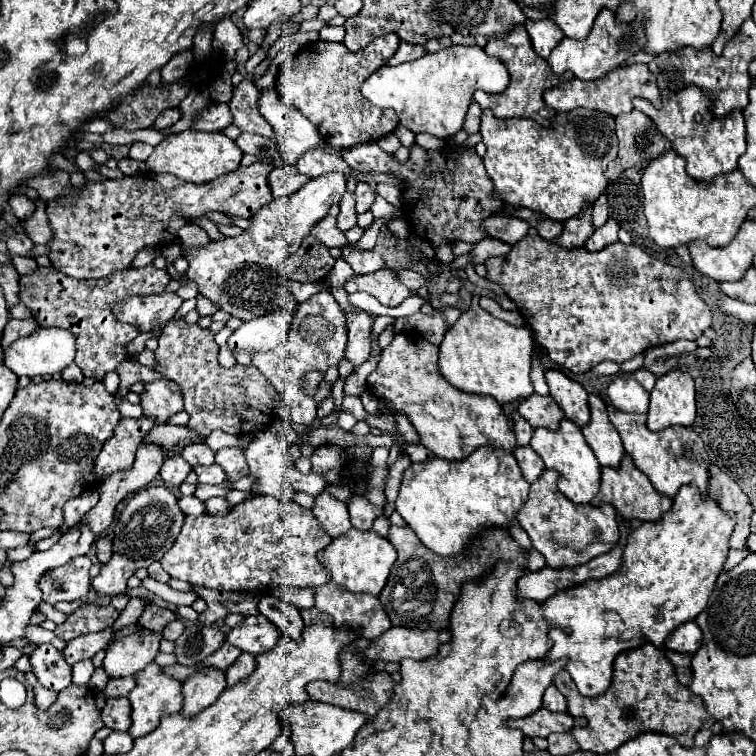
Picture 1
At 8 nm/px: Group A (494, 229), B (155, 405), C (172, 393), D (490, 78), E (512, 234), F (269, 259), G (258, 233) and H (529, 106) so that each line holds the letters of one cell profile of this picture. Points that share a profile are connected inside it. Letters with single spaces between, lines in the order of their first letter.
A E
B C
D
F G
H

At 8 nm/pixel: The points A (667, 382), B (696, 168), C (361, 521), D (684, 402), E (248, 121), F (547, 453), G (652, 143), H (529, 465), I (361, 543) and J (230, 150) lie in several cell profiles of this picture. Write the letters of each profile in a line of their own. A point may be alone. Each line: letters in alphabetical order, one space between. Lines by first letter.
A D
B
C
E
F
G
H
I
J

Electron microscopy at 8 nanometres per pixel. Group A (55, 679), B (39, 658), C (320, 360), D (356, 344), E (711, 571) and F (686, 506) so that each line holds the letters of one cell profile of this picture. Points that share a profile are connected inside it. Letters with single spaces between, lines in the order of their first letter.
A B
C
D
E F

